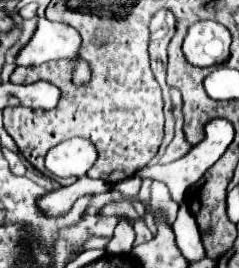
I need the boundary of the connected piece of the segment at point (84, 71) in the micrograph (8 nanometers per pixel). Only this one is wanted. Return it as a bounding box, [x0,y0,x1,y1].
[17,16,91,86]

